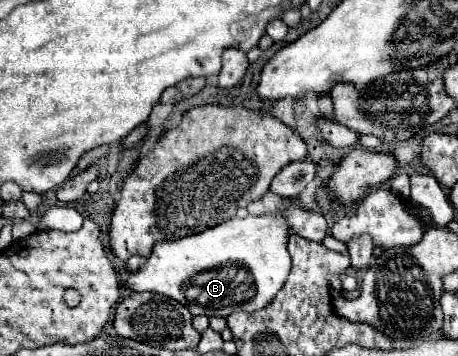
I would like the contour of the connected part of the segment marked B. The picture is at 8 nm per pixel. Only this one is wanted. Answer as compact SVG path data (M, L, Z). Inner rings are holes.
M247 216L247 218L231 218L213 228L207 228L199 234L191 234L179 240L161 240L155 244L147 262L133 274L127 276L125 286L133 292L157 292L179 304L187 306L193 316L223 316L227 318L233 312L255 312L265 308L277 292L283 288L290 270L291 257L287 252L289 228L283 216Z

